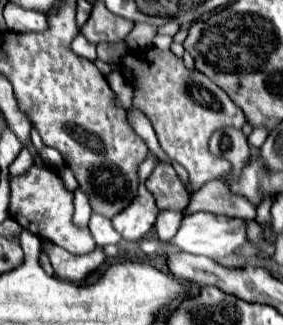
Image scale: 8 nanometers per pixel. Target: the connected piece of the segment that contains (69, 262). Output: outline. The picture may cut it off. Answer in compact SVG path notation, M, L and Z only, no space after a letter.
M42 242L42 250L46 250L56 276L62 280L74 280L76 284L84 282L86 276L98 270L106 260L102 246L96 246L90 254L84 254L84 256L74 256L64 248L58 248L48 242Z

